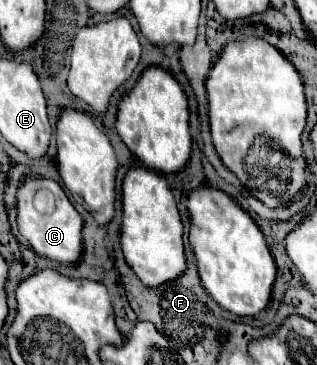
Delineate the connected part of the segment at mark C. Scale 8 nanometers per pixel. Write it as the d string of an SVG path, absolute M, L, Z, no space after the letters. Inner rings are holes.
M29 177L17 189L17 225L39 257L49 257L57 263L75 263L81 257L81 215L65 195L59 183L43 177Z

